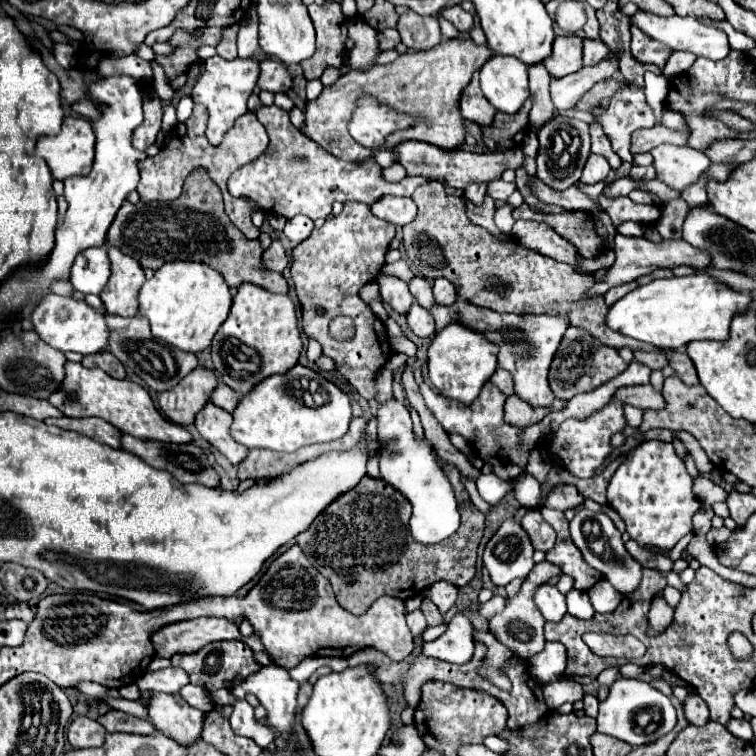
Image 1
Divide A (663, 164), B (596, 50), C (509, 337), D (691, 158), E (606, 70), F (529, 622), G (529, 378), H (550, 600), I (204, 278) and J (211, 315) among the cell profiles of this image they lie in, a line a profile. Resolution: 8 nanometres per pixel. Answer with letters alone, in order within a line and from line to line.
A D
B
C G
E
F
H
I J

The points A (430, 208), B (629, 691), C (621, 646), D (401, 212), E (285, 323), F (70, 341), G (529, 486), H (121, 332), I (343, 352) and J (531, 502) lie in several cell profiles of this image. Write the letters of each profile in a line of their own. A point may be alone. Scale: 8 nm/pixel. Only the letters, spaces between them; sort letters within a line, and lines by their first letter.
A
B
C
D
E
F
G J
H
I

